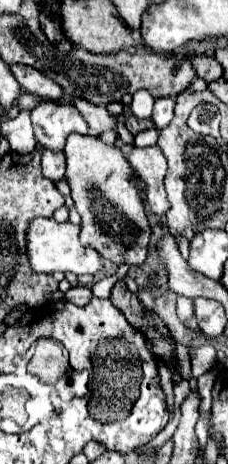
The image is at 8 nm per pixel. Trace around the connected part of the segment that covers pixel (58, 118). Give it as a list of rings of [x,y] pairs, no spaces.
[[[41,102],[31,110],[35,140],[51,150],[63,150],[65,140],[71,132],[87,134],[87,122],[79,114],[79,110],[71,108],[69,104],[57,102]]]

